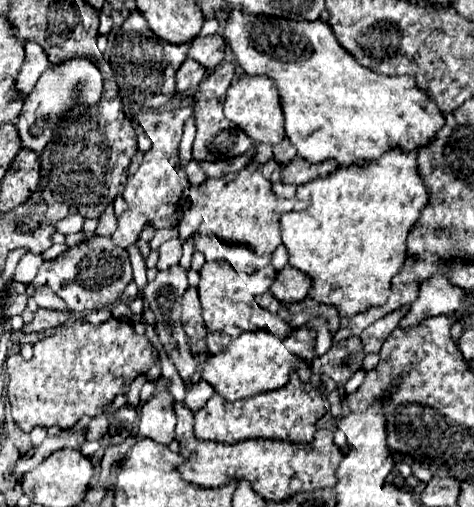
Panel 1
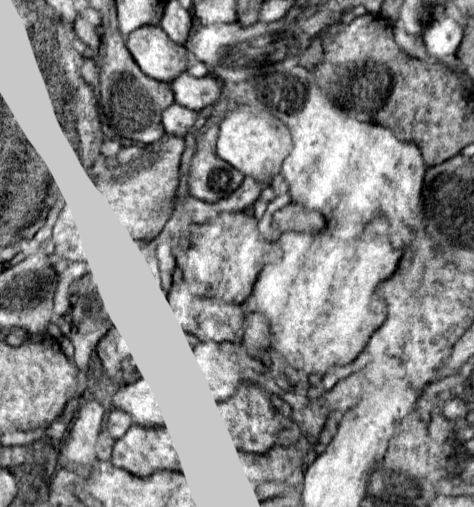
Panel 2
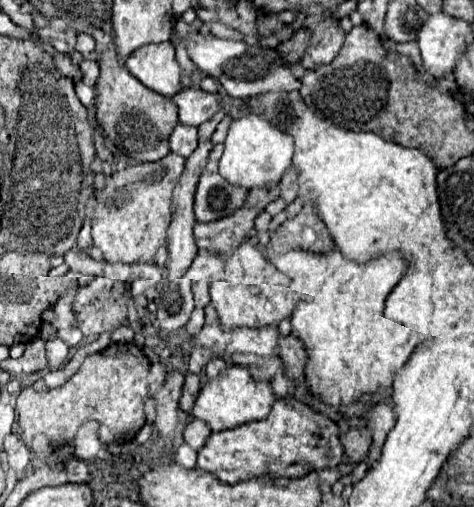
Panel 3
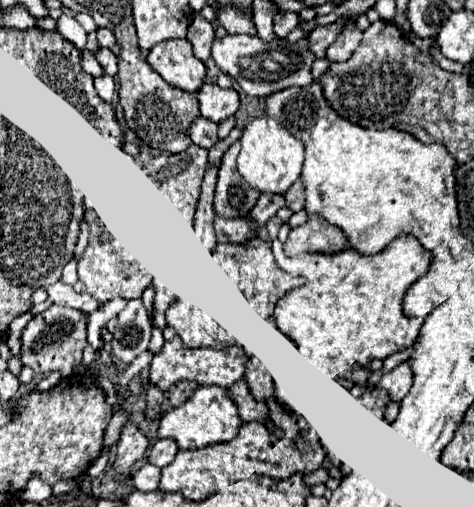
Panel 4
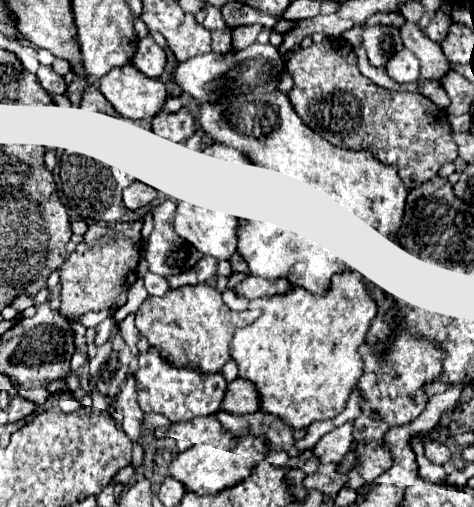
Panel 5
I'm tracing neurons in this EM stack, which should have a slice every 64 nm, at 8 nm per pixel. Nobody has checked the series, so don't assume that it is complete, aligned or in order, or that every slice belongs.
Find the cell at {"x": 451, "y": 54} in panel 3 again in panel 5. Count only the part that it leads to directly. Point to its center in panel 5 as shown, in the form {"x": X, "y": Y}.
{"x": 404, "y": 68}

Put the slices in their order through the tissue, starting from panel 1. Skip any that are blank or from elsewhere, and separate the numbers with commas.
1, 5, 2, 4, 3

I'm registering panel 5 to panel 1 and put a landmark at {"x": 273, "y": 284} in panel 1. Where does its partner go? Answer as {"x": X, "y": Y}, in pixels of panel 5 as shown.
{"x": 230, "y": 396}

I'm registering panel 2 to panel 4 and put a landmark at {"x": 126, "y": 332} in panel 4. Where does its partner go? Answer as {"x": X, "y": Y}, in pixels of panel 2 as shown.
{"x": 89, "y": 297}

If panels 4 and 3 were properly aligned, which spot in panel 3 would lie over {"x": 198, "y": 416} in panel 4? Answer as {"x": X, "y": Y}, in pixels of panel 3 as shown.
{"x": 234, "y": 396}

